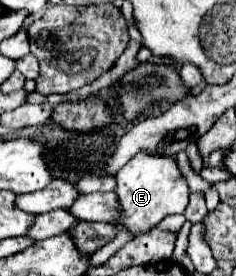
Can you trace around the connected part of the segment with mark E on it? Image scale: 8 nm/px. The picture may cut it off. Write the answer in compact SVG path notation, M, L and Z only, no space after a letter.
M141 152L129 164L125 164L121 172L115 174L115 180L117 180L115 194L119 198L119 210L121 210L121 216L115 226L119 230L129 230L133 238L151 232L165 216L183 214L183 210L187 208L189 188L175 164L175 158L149 156Z

